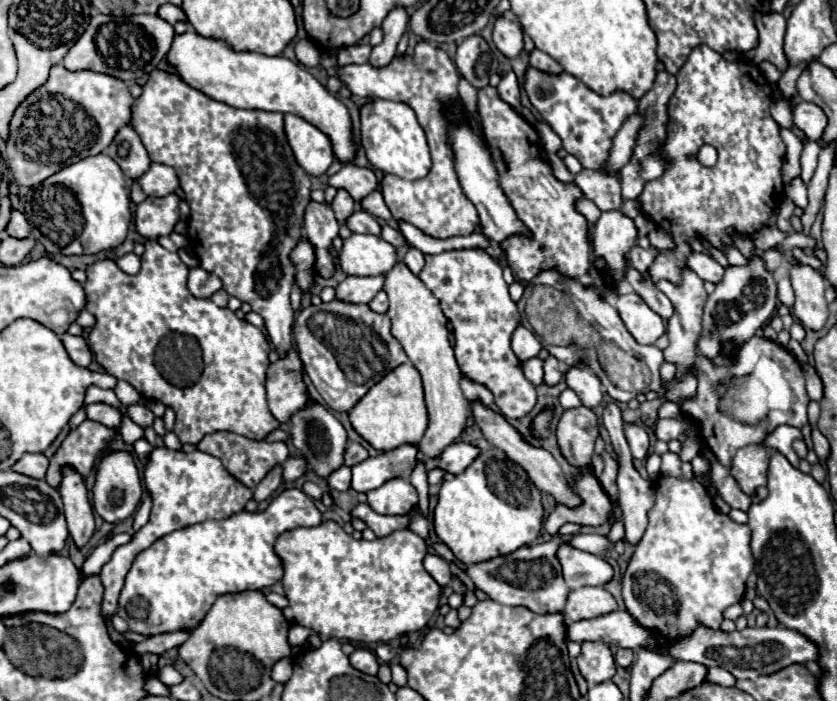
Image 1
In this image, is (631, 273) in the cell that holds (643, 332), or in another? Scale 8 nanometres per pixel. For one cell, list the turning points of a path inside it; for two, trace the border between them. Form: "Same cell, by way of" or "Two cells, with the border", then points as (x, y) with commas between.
Two cells, with the border (634, 292), (656, 314), (659, 314), (667, 321)

